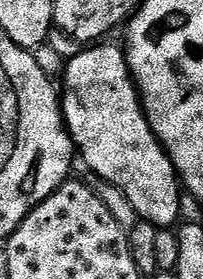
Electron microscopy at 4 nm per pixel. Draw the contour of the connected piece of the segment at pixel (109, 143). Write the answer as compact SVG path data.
M99 42L94 46L87 46L81 52L76 54L73 62L68 63L61 73L61 103L63 106L63 123L67 126L67 133L71 136L71 141L75 144L75 150L80 161L87 163L87 168L91 172L96 172L98 178L104 184L112 184L117 186L117 190L121 190L121 194L125 194L125 198L129 198L129 206L133 206L136 217L139 220L148 220L150 224L155 225L160 230L171 230L176 227L175 223L179 220L179 192L181 193L181 181L179 175L175 173L173 162L165 154L165 150L161 146L159 139L153 134L153 130L149 126L147 116L143 113L143 101L139 94L139 89L135 87L135 80L131 77L131 67L127 64L127 54L122 47L119 48L115 44L107 44L111 42Z

